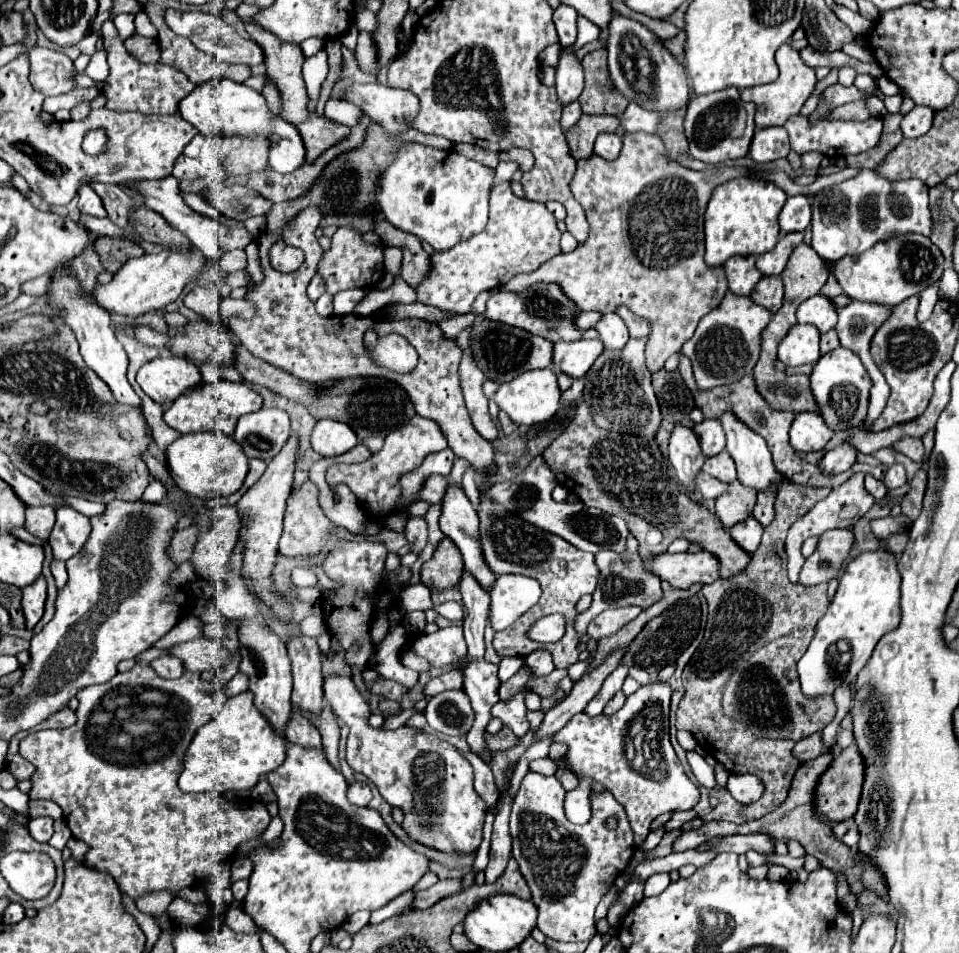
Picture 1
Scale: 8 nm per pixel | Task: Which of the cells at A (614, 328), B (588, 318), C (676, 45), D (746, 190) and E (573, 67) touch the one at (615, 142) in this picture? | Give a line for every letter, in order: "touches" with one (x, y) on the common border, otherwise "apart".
A: apart
B: apart
C: apart
D: apart
E: apart

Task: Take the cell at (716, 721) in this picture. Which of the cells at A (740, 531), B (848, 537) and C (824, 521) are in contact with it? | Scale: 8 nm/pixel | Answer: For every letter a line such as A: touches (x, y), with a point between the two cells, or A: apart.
A: touches (760, 541)
B: touches (812, 585)
C: touches (786, 536)

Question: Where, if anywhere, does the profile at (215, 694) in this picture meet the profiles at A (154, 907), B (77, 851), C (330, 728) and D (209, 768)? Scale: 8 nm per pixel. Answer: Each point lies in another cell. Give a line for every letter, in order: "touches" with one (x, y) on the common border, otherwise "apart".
A: touches (156, 890)
B: touches (85, 844)
C: apart
D: touches (186, 752)

